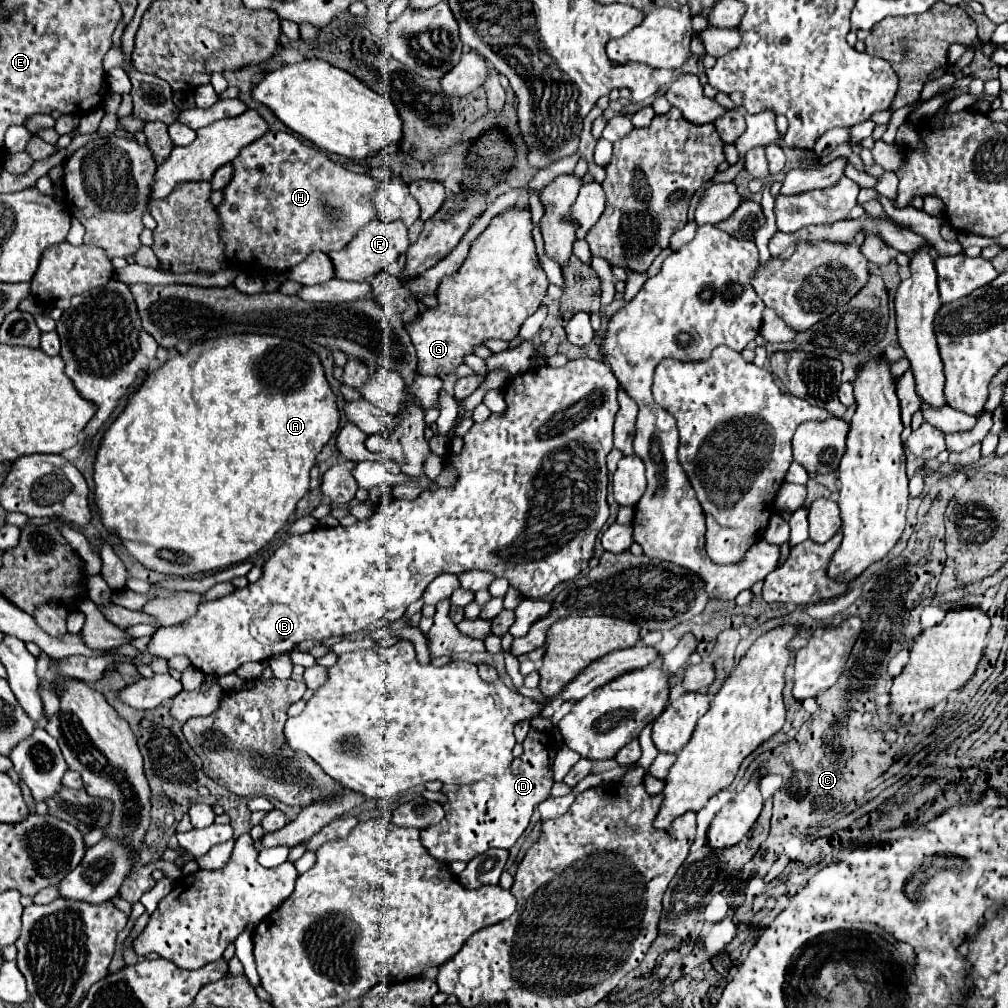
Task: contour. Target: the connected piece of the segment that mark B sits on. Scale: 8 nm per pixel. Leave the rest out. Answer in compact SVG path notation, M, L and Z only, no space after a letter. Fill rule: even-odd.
M578 358L578 360L570 360L566 366L562 368L550 368L550 366L540 366L540 368L532 368L524 374L514 376L506 388L504 388L504 400L506 400L506 410L502 414L490 414L490 418L486 422L476 422L468 434L464 436L464 446L460 450L460 454L452 454L448 452L442 470L454 470L458 474L456 484L454 486L436 486L434 490L424 490L418 498L414 500L406 500L406 498L394 498L388 500L380 506L376 506L374 514L368 520L360 520L354 526L334 526L334 528L326 528L320 526L312 532L300 534L300 536L290 536L276 552L274 556L264 564L264 574L258 582L248 584L246 588L238 588L236 594L228 594L220 600L212 600L212 602L200 602L198 612L188 618L182 624L170 626L170 628L160 628L154 636L152 642L148 644L148 648L144 650L144 656L136 658L138 664L150 664L150 660L154 656L162 656L162 658L172 658L178 654L184 654L190 658L192 666L196 666L198 670L202 670L204 674L230 674L236 672L242 664L246 662L264 662L270 660L272 656L280 654L280 652L290 652L294 650L302 640L326 640L330 636L346 636L346 634L354 634L360 632L364 628L368 628L372 622L378 620L388 620L388 622L396 622L406 608L416 602L422 592L426 590L426 586L438 578L440 574L462 574L464 570L484 570L484 572L492 572L496 576L504 576L510 586L518 588L524 596L528 598L542 598L546 594L552 592L554 586L558 586L560 582L572 580L576 578L588 564L588 560L592 558L594 552L594 540L598 536L598 532L602 530L604 522L608 520L608 502L606 502L606 484L608 484L608 468L606 468L606 456L612 450L612 428L614 428L614 420L616 420L616 412L618 408L618 400L616 400L616 388L618 388L618 380L612 374L612 370L598 360L592 358Z

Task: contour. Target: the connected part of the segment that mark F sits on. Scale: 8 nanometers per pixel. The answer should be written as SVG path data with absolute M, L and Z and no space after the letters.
M374 218L372 222L364 226L364 230L360 230L360 234L356 234L356 238L352 238L352 242L344 250L332 252L328 256L334 262L336 278L362 282L366 278L376 276L380 270L388 268L392 262L396 262L398 256L408 250L408 246L410 246L408 228L404 226L404 222L380 222L378 218Z

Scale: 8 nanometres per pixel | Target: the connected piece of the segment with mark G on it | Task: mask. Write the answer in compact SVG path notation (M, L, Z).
M512 206L492 218L490 226L472 242L470 252L452 278L444 278L438 288L438 308L428 308L414 324L406 324L418 350L420 374L448 374L464 362L472 346L486 338L512 340L522 322L532 316L548 288L548 278L536 268L536 248L532 238L530 208Z

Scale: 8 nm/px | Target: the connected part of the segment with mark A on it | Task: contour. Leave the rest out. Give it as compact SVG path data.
M222 334L210 340L196 342L188 348L186 354L176 354L160 364L154 372L150 372L136 388L136 392L128 398L122 414L104 432L94 464L96 506L100 510L102 524L108 528L108 532L114 532L122 538L130 556L156 572L190 576L240 564L262 550L288 522L290 514L296 510L298 500L302 500L310 488L310 470L316 464L316 456L338 430L338 426L340 410L336 404L336 394L326 380L318 354L312 348L296 340L270 334Z

